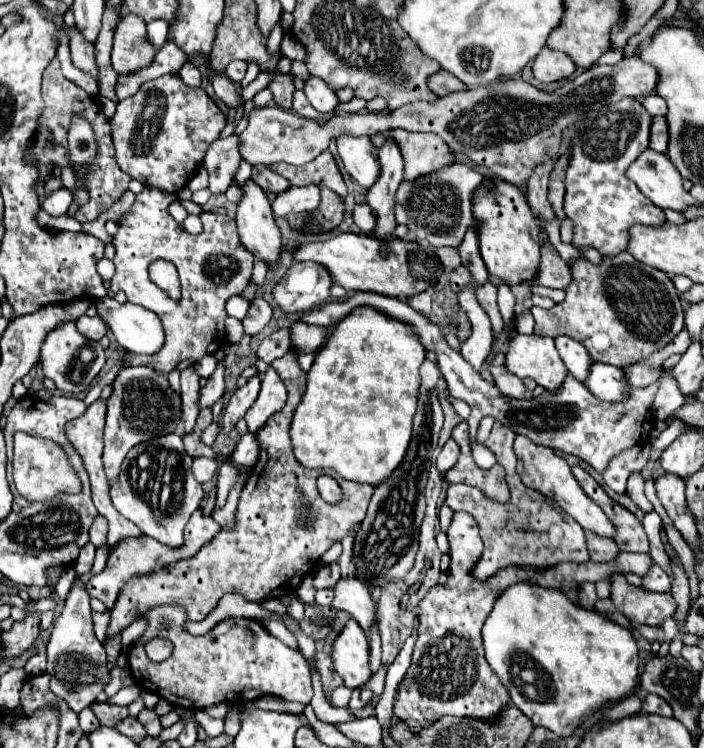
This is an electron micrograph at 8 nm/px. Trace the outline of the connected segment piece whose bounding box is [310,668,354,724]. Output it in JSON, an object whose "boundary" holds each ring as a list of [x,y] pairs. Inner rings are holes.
{"boundary":[[[312,668],[312,708],[318,716],[320,722],[326,722],[326,724],[338,724],[338,722],[350,722],[354,720],[354,716],[348,712],[348,708],[336,708],[336,706],[330,706],[330,702],[326,700],[324,696],[324,690],[321,682],[321,676],[318,674],[316,668]]]}

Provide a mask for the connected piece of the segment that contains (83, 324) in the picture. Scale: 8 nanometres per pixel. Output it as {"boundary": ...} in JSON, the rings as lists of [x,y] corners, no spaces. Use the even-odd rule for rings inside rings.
{"boundary":[[[82,316],[78,322],[76,322],[76,326],[78,326],[78,330],[86,336],[86,338],[90,338],[90,340],[100,340],[102,336],[106,336],[106,324],[104,324],[104,320],[100,318],[100,316],[94,316],[94,318],[90,318],[90,316]]]}

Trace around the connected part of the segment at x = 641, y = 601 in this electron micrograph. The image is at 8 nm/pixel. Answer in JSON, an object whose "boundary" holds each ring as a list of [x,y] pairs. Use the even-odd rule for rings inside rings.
{"boundary":[[[614,574],[610,598],[626,618],[648,626],[660,626],[676,610],[676,600],[670,594],[644,592],[630,586],[622,574]]]}

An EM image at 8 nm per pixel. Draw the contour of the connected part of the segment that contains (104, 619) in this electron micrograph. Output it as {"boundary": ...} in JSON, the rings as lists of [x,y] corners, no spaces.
{"boundary":[[[106,610],[104,614],[94,612],[94,614],[92,614],[92,620],[94,620],[94,632],[96,632],[96,638],[98,638],[100,642],[104,642],[104,638],[106,638],[106,626],[108,626],[108,622],[110,622],[108,610]]]}

